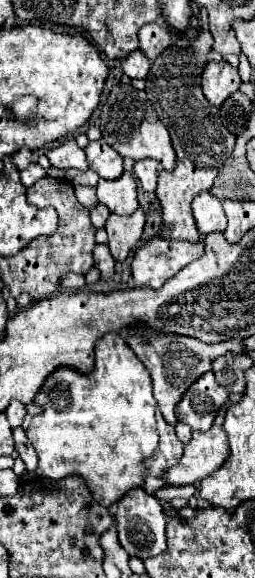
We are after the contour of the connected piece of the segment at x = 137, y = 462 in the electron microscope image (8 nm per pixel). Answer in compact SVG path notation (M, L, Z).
M108 333L96 345L96 365L92 373L84 375L76 373L74 369L56 369L46 379L34 401L44 411L32 419L32 425L26 431L30 443L38 453L38 469L42 477L56 481L68 475L80 475L86 481L92 497L102 507L110 507L112 503L120 501L124 493L140 487L144 483L144 477L162 477L172 465L180 461L184 453L184 443L176 437L174 427L168 425L158 411L156 399L152 397L152 381L148 371L128 345L122 341L110 341L108 337L118 335Z

